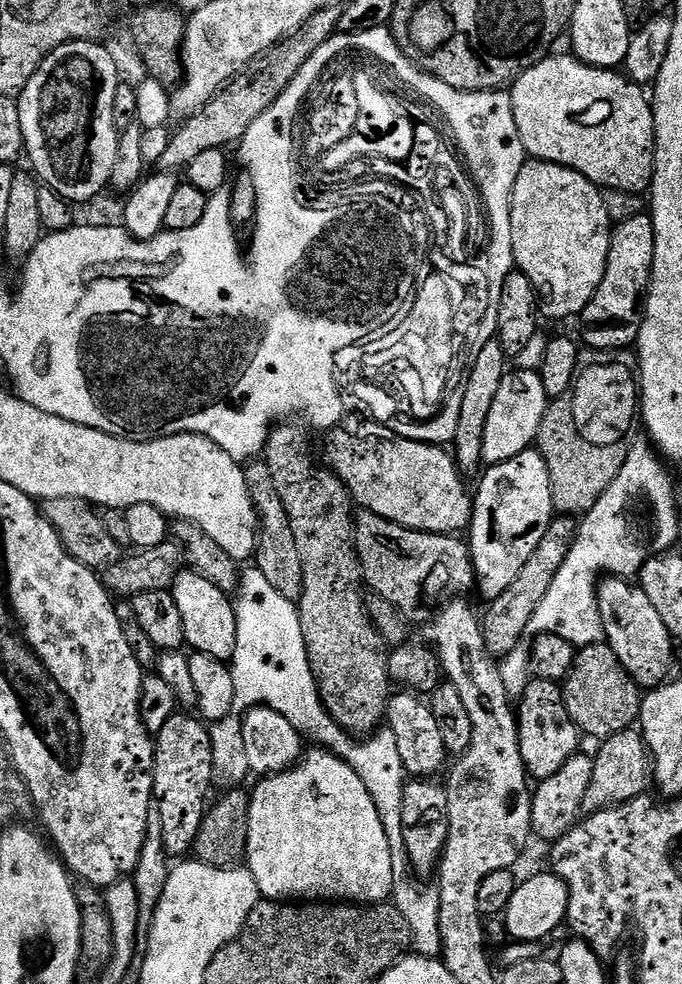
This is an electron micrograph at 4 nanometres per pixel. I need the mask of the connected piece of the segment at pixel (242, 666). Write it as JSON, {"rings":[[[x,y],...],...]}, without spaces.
{"rings":[[[248,566],[241,571],[240,587],[235,593],[234,603],[236,605],[236,649],[230,661],[232,677],[234,678],[234,694],[236,695],[233,709],[237,713],[243,714],[249,708],[263,706],[282,714],[282,718],[286,718],[286,721],[290,722],[291,726],[294,726],[294,730],[308,738],[309,736],[317,736],[320,739],[317,741],[323,747],[342,757],[352,767],[354,774],[358,774],[358,778],[362,778],[362,783],[366,785],[366,790],[370,790],[370,798],[374,798],[374,806],[378,806],[378,818],[382,818],[382,826],[386,830],[386,838],[390,842],[392,869],[396,879],[394,903],[398,910],[402,910],[402,914],[408,920],[410,934],[412,935],[412,948],[419,955],[437,957],[441,948],[441,930],[438,926],[440,898],[435,887],[419,888],[415,884],[417,881],[410,875],[406,842],[402,838],[402,806],[400,805],[402,791],[402,779],[400,780],[400,776],[402,777],[402,769],[395,744],[391,742],[380,744],[379,735],[376,734],[360,739],[350,732],[337,728],[331,722],[320,724],[323,720],[326,720],[326,716],[319,695],[310,691],[312,671],[306,654],[306,642],[302,638],[299,607],[293,601],[287,600],[278,590],[274,590],[274,586],[270,586],[270,582],[266,582],[266,578],[262,575],[262,570],[258,570],[254,566]]]}

